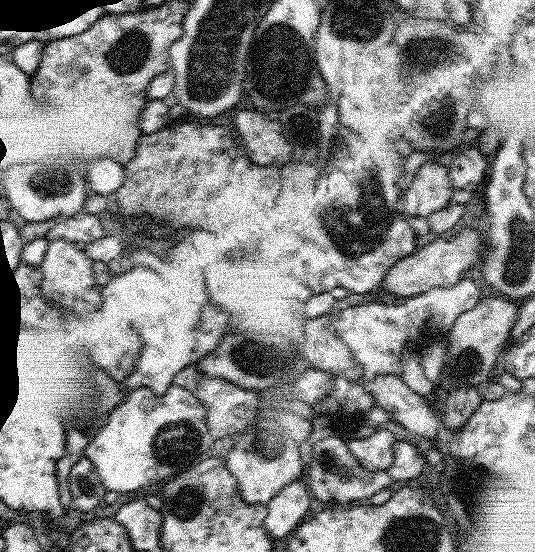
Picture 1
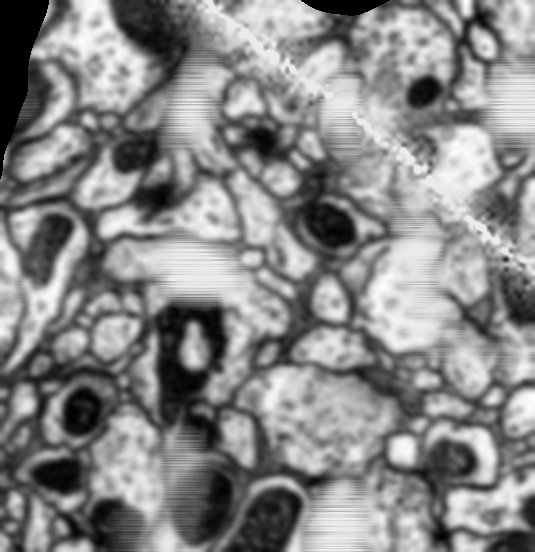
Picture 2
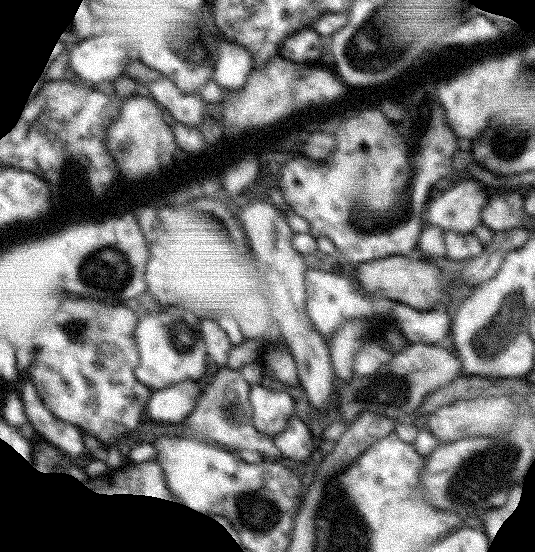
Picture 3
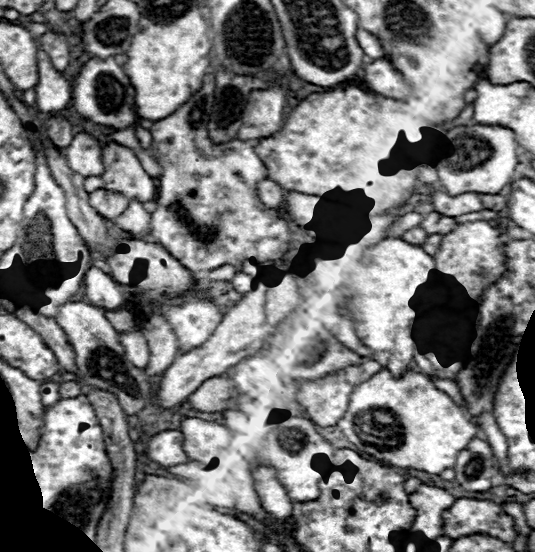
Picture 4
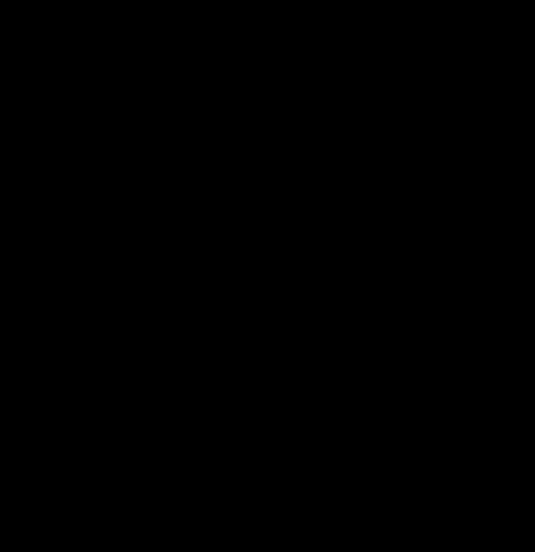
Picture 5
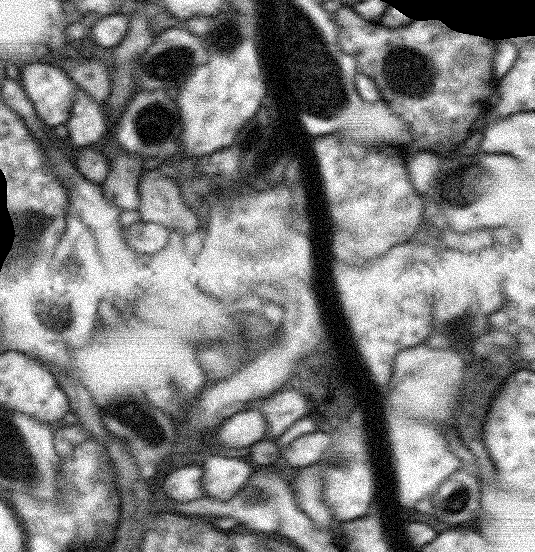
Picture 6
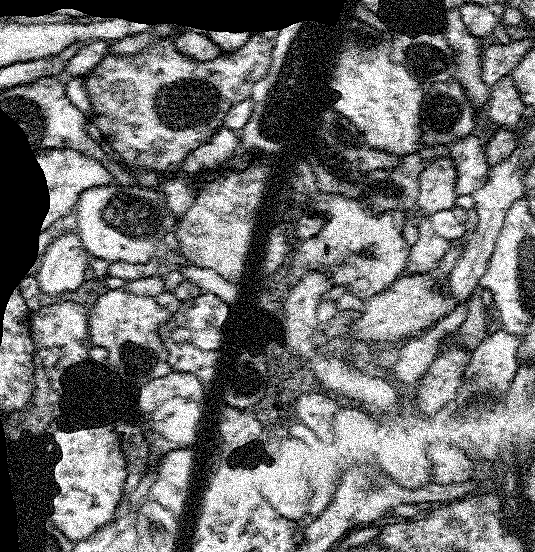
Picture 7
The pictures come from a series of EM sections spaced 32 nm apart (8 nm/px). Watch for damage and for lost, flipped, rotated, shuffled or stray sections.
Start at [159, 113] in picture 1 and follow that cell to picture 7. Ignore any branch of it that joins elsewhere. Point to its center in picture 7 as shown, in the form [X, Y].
[221, 150]

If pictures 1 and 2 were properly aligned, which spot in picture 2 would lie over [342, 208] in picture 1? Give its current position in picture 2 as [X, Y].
[201, 339]

